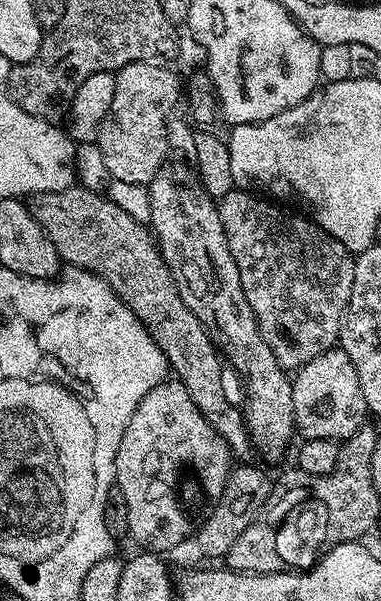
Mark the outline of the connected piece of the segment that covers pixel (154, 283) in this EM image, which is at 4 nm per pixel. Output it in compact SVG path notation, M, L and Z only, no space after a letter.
M84 184L72 185L64 191L35 194L27 199L26 205L34 220L38 220L42 232L50 236L50 244L54 244L61 263L68 265L69 262L69 267L97 274L136 313L140 323L148 329L148 335L156 342L156 347L168 357L171 373L186 388L186 392L190 392L190 398L194 400L194 404L198 404L198 412L202 412L202 416L210 420L212 427L232 449L233 455L240 456L250 450L248 427L243 413L237 407L236 410L232 407L232 402L224 391L224 374L220 371L221 355L212 342L212 337L204 331L198 316L194 316L194 312L190 312L186 304L182 304L182 296L178 296L178 288L174 284L170 268L164 263L160 247L149 227L116 206L110 197L89 189Z

